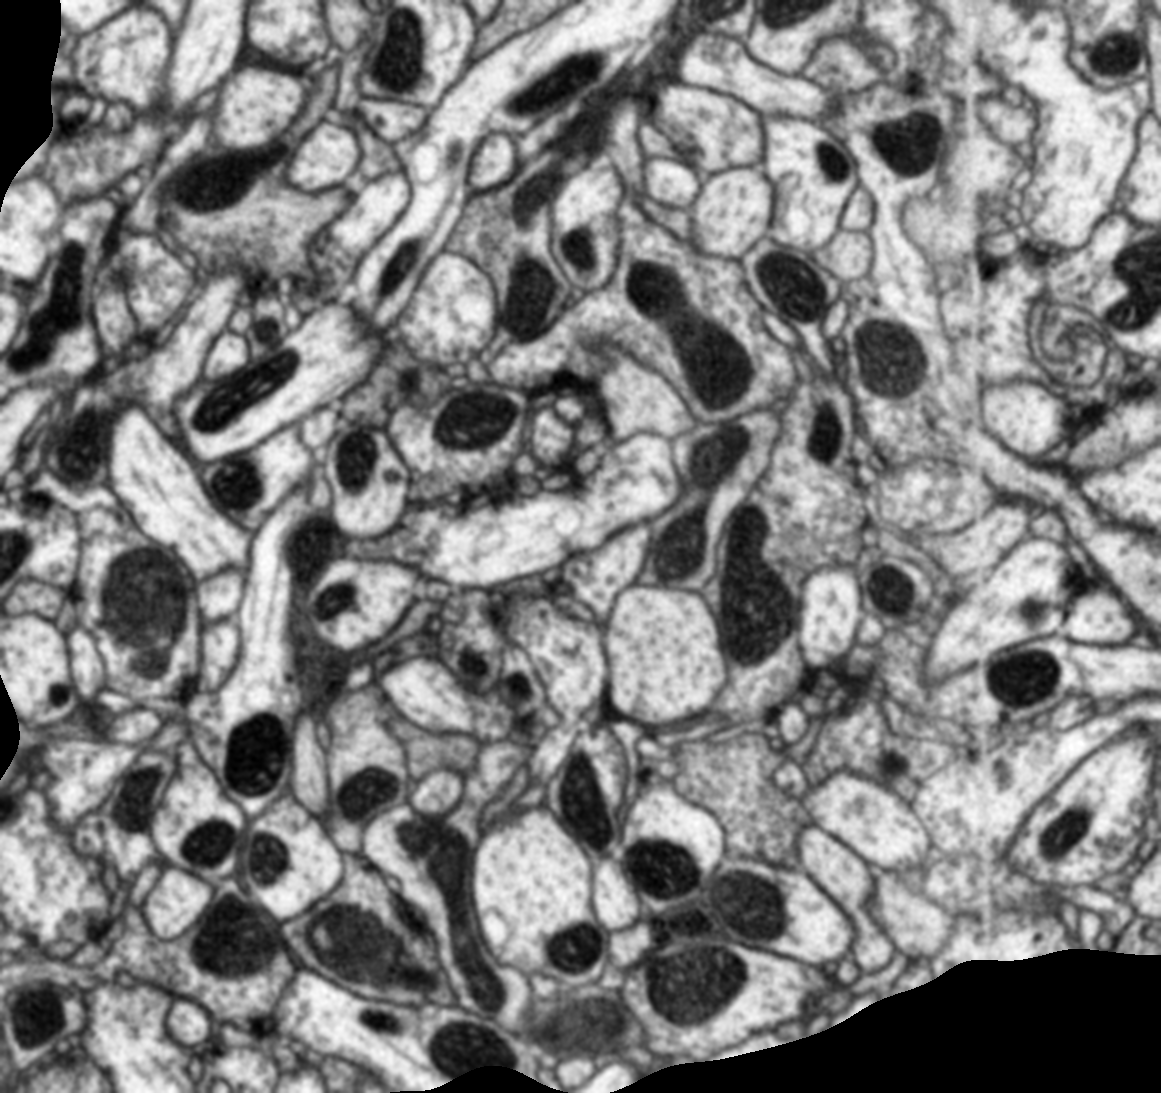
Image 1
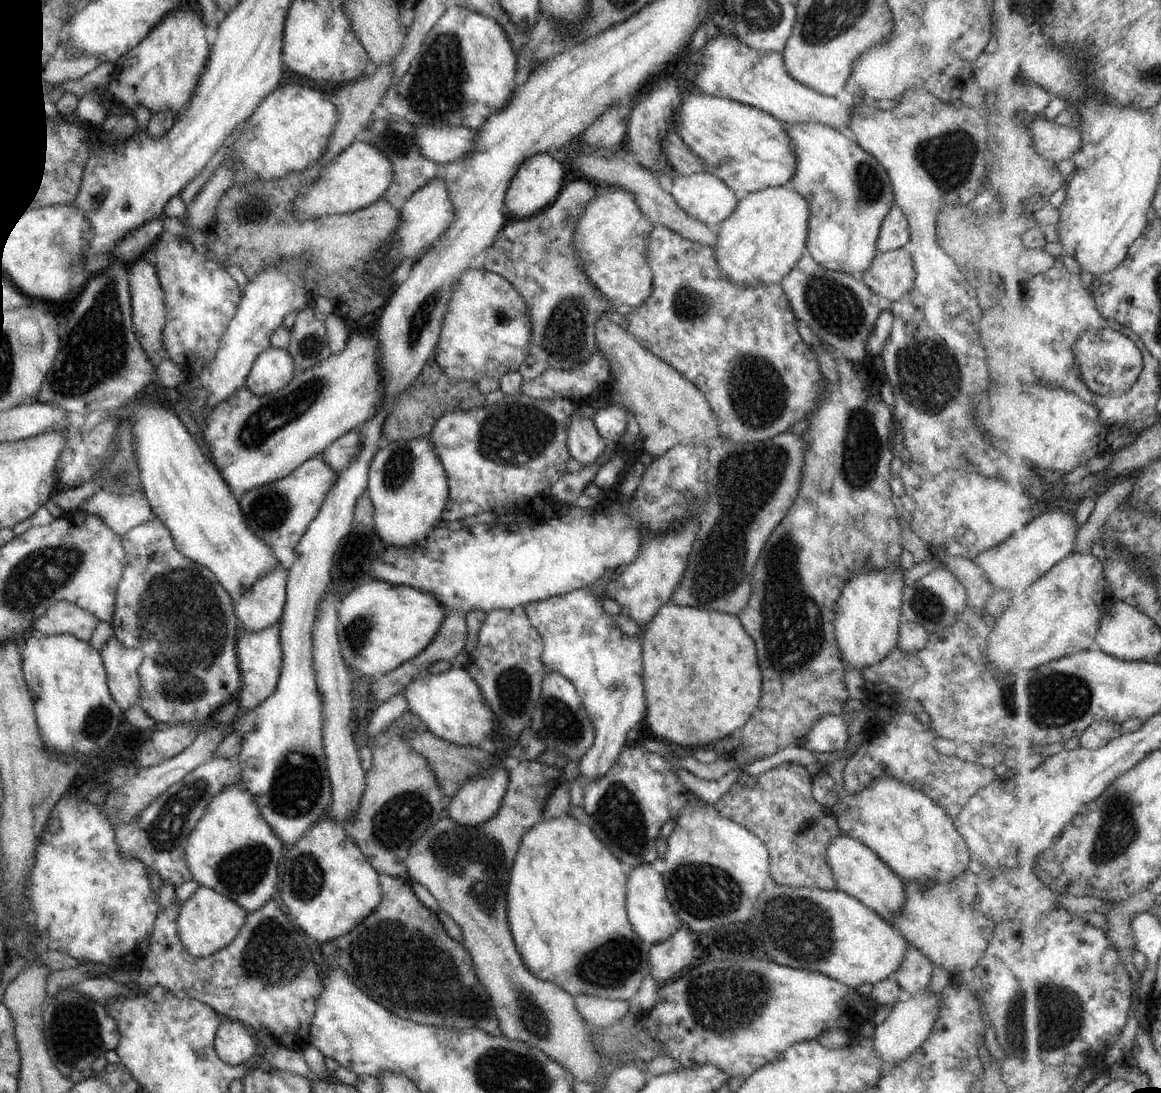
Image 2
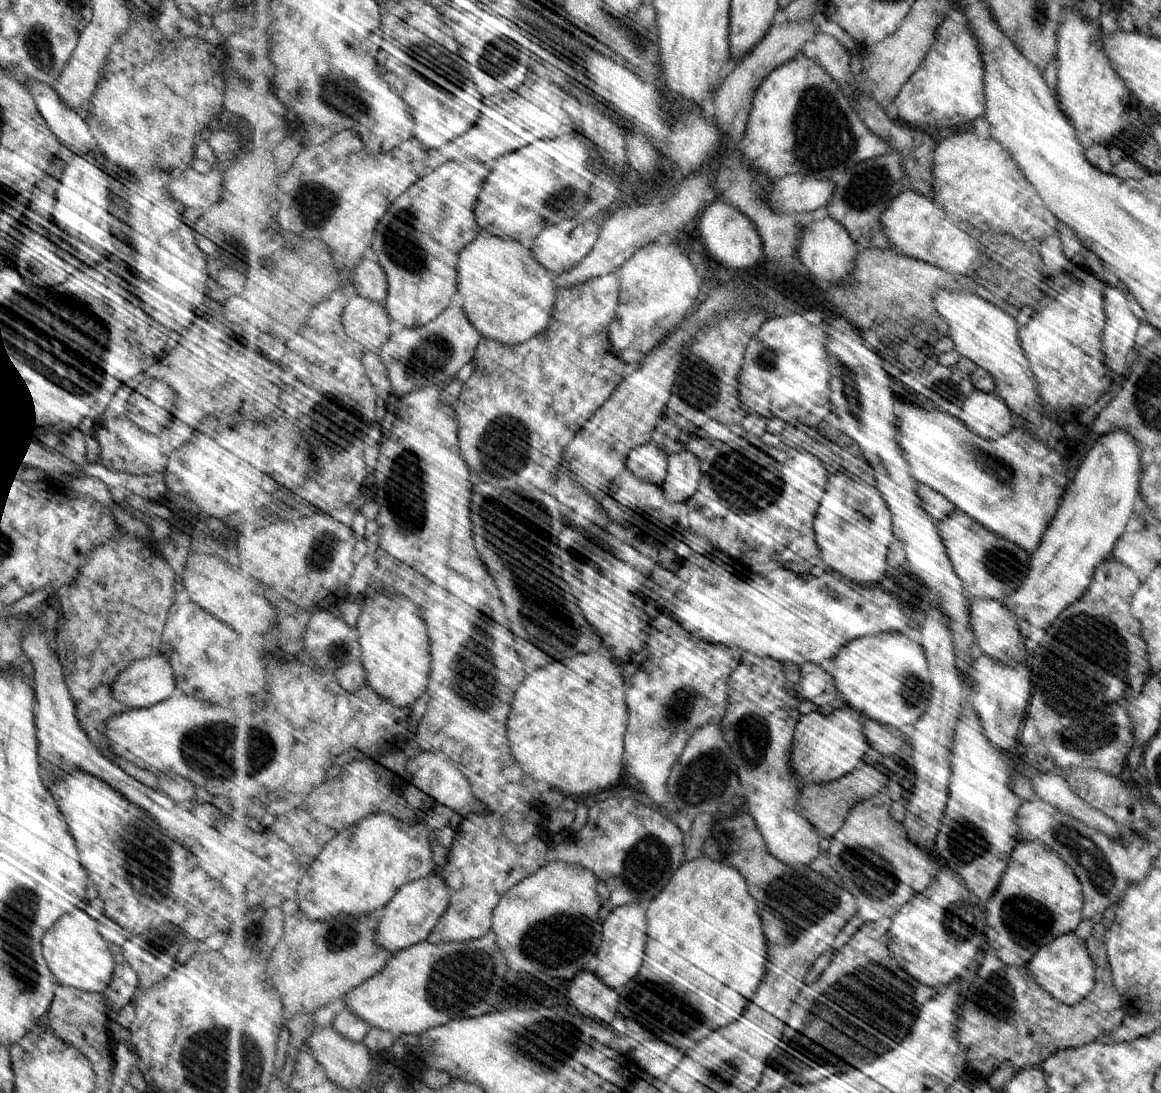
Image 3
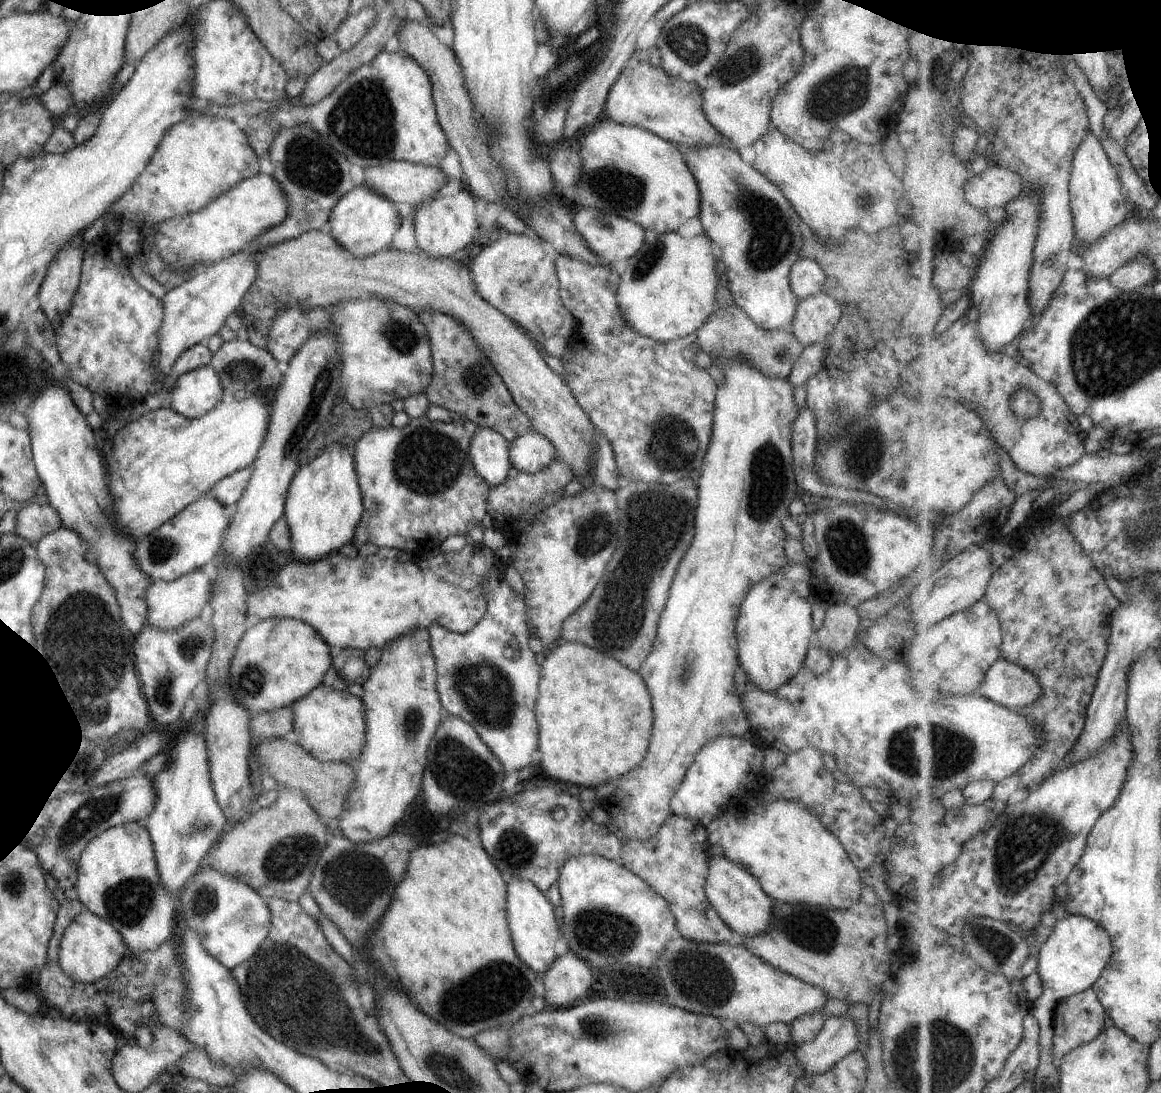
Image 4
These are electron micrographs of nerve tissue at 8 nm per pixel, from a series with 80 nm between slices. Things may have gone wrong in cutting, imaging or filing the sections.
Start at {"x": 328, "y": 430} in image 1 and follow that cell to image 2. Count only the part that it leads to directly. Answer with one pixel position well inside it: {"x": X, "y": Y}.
{"x": 338, "y": 453}

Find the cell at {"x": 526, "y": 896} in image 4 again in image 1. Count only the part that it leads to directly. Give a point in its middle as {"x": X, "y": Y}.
{"x": 616, "y": 905}

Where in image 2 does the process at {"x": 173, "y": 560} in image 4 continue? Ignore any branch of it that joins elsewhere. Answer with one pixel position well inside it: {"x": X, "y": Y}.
{"x": 278, "y": 512}

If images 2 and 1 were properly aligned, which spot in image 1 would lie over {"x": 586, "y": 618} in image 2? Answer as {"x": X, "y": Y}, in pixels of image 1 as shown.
{"x": 545, "y": 599}

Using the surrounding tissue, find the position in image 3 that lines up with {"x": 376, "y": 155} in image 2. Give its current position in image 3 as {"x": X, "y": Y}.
{"x": 886, "y": 203}

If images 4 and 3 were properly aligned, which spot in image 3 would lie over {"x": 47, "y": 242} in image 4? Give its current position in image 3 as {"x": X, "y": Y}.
{"x": 1132, "y": 266}

